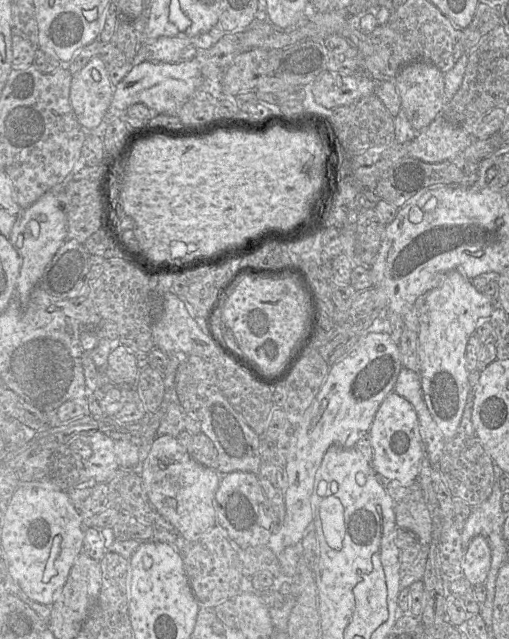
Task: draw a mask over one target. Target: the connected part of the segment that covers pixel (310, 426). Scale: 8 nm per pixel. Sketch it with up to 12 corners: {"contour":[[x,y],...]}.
{"contour":[[366,333],[330,366],[296,427],[273,550],[300,544],[332,445],[368,434],[402,368]]}

